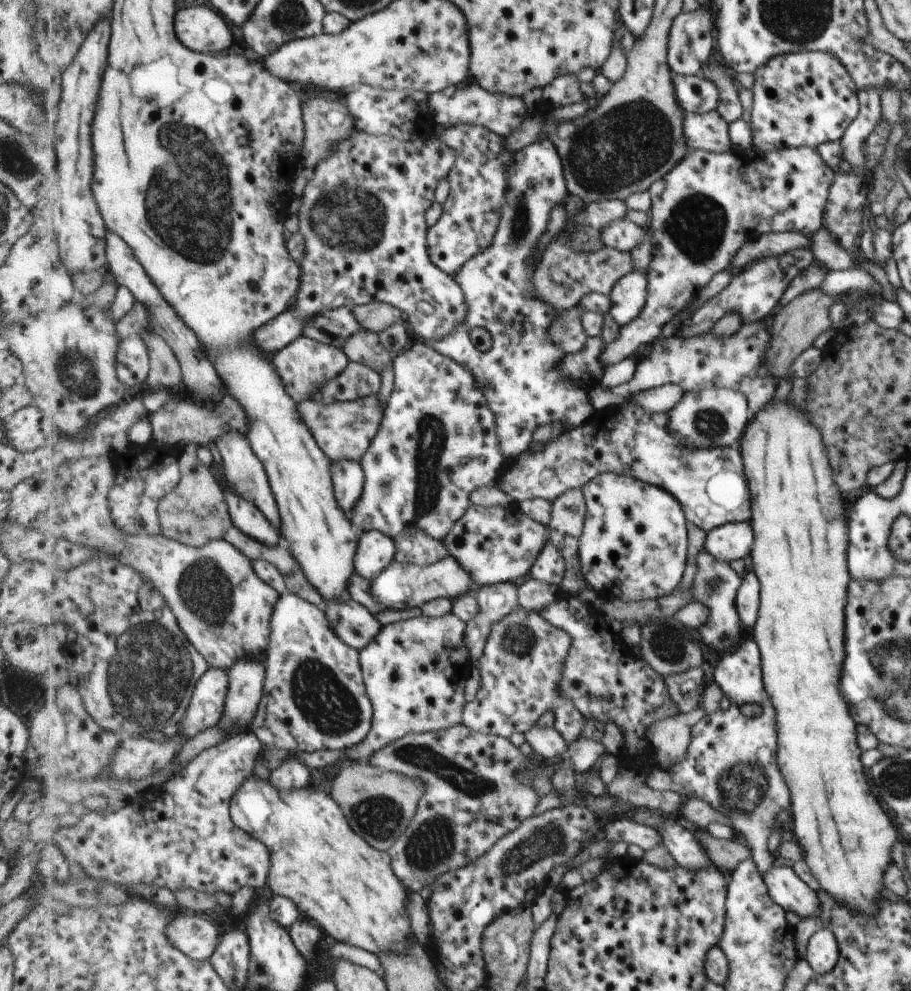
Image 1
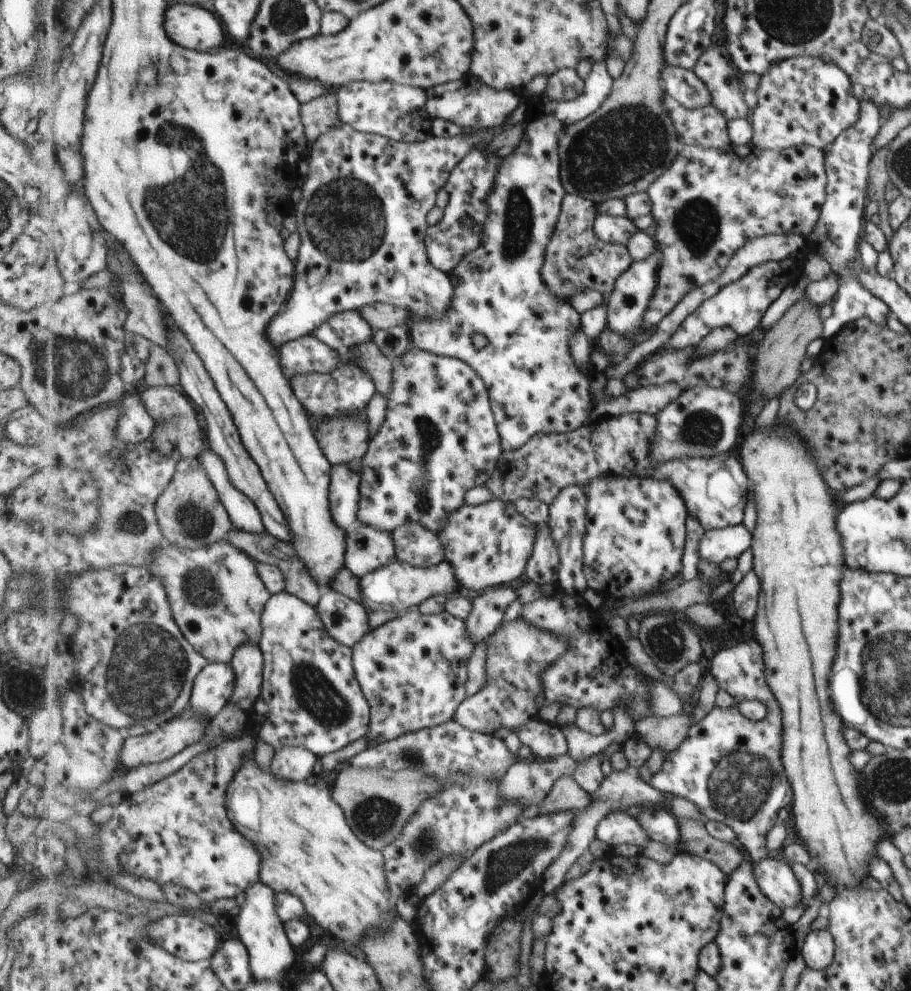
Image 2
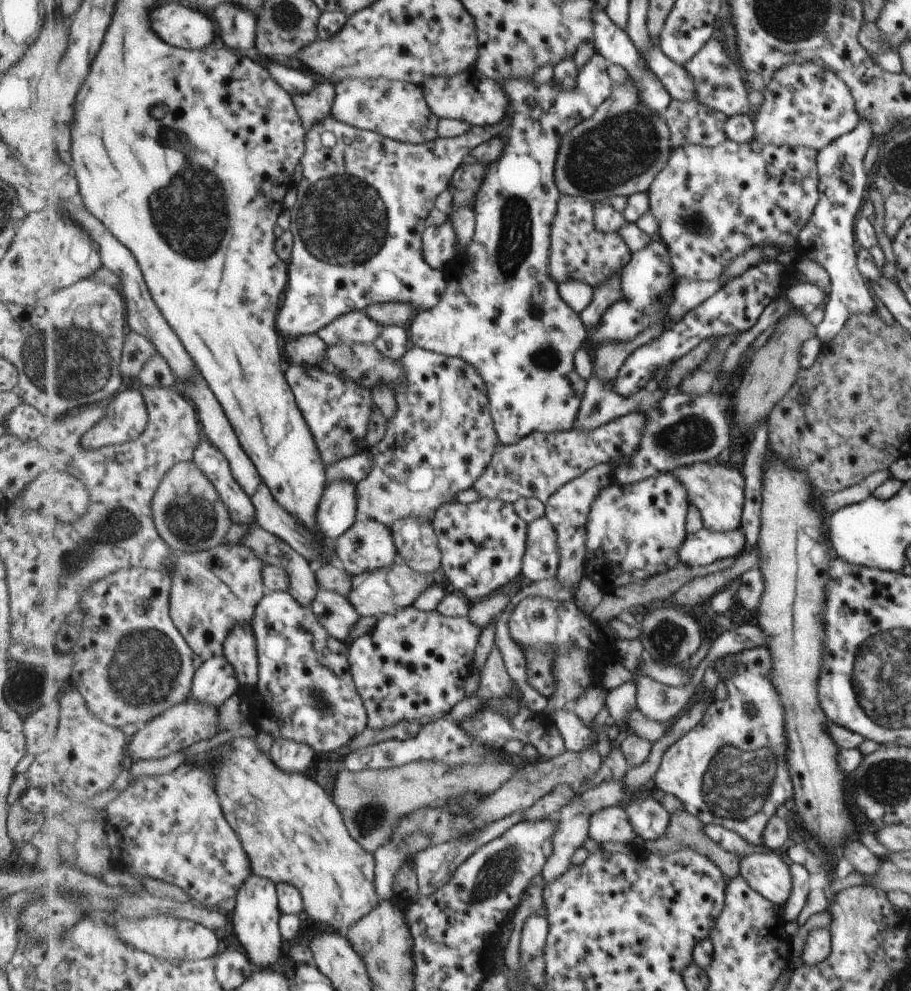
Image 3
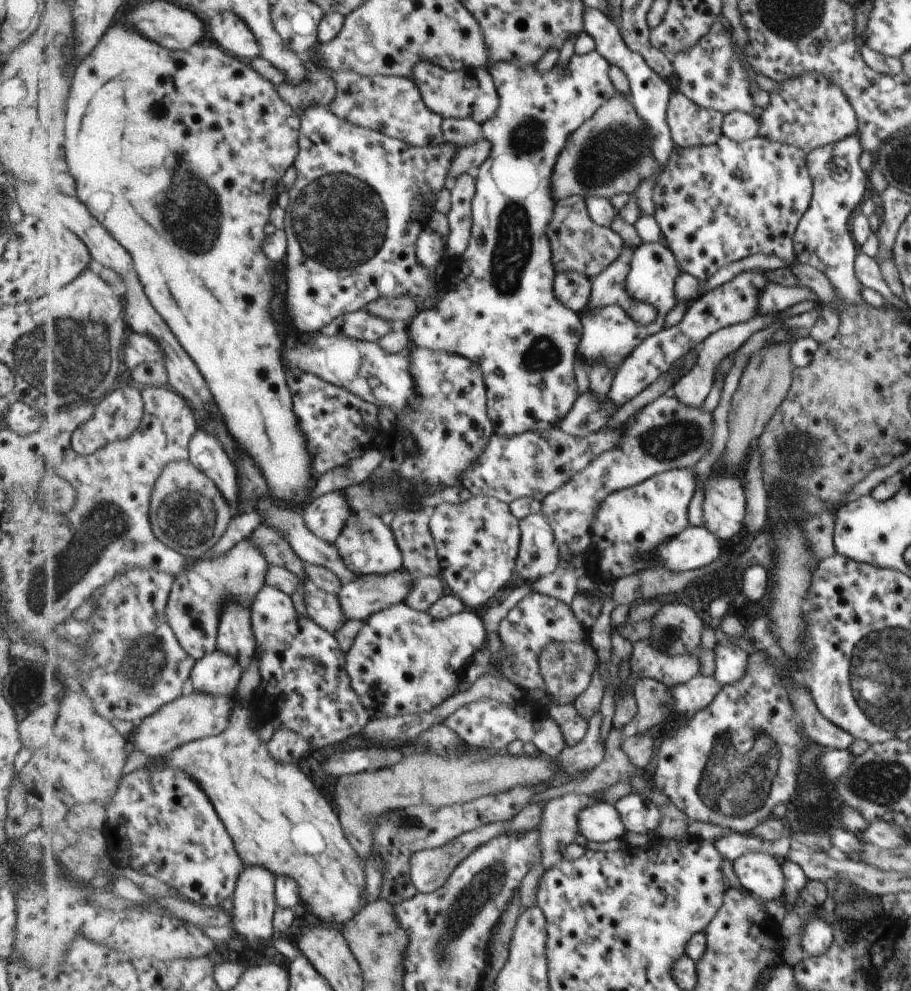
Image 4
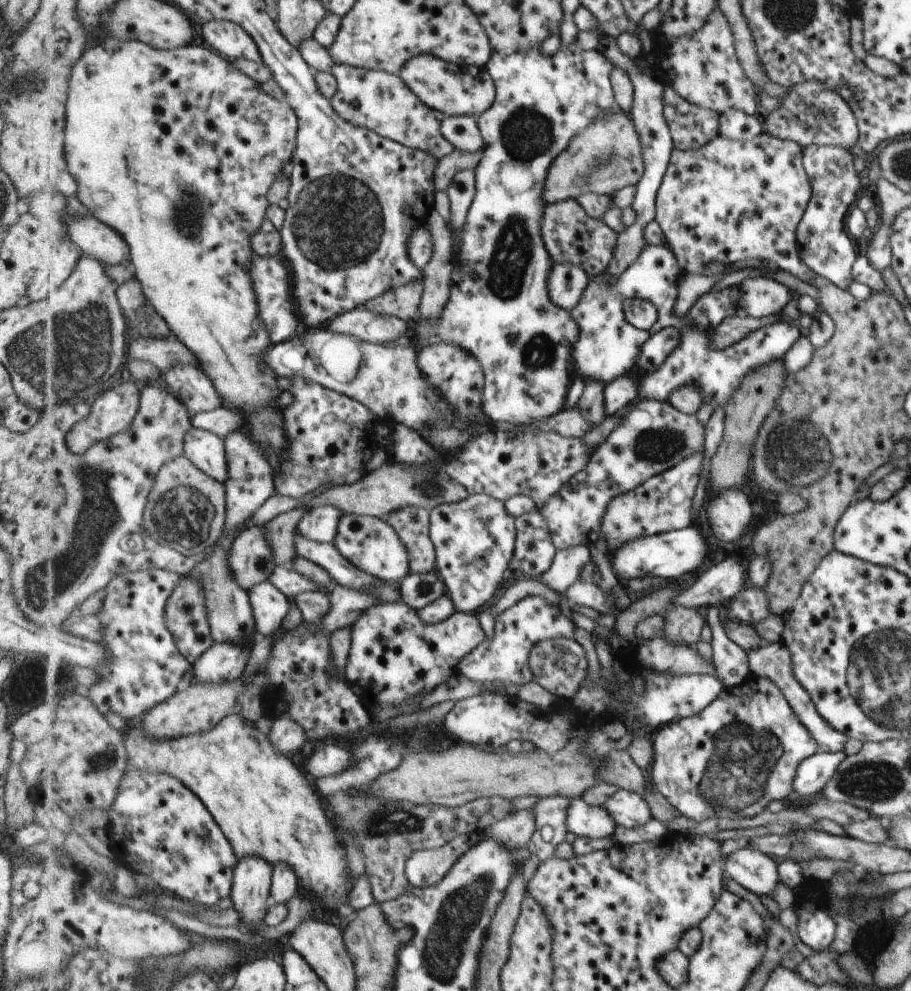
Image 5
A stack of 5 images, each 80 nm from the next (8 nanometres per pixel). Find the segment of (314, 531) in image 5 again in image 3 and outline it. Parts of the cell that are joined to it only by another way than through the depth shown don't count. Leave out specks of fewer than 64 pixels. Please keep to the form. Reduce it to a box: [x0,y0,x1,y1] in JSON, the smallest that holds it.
[318,480,358,544]

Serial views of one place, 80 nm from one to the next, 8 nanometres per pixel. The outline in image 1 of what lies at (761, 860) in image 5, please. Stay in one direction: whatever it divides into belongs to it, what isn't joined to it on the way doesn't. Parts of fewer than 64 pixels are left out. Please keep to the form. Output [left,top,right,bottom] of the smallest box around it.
[761,865,820,919]

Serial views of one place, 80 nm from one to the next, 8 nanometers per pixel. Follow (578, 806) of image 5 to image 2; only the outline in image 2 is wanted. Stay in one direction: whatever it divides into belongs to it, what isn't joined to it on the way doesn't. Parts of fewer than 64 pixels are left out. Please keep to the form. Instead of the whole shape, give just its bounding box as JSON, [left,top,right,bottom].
[596,812,652,848]

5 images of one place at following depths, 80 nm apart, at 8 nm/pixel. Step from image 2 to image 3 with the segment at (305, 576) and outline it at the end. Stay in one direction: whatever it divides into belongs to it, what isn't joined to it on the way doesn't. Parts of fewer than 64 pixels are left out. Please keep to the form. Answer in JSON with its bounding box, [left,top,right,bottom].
[238,524,321,607]

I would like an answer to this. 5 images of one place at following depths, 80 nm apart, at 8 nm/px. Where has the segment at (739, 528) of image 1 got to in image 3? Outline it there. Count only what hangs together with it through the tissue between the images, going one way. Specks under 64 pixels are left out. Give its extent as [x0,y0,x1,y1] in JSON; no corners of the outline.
[680,528,744,567]

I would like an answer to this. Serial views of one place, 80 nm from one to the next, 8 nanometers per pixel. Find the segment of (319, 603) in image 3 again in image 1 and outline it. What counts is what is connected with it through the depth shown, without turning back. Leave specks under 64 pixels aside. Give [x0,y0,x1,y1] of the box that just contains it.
[324,598,385,651]

